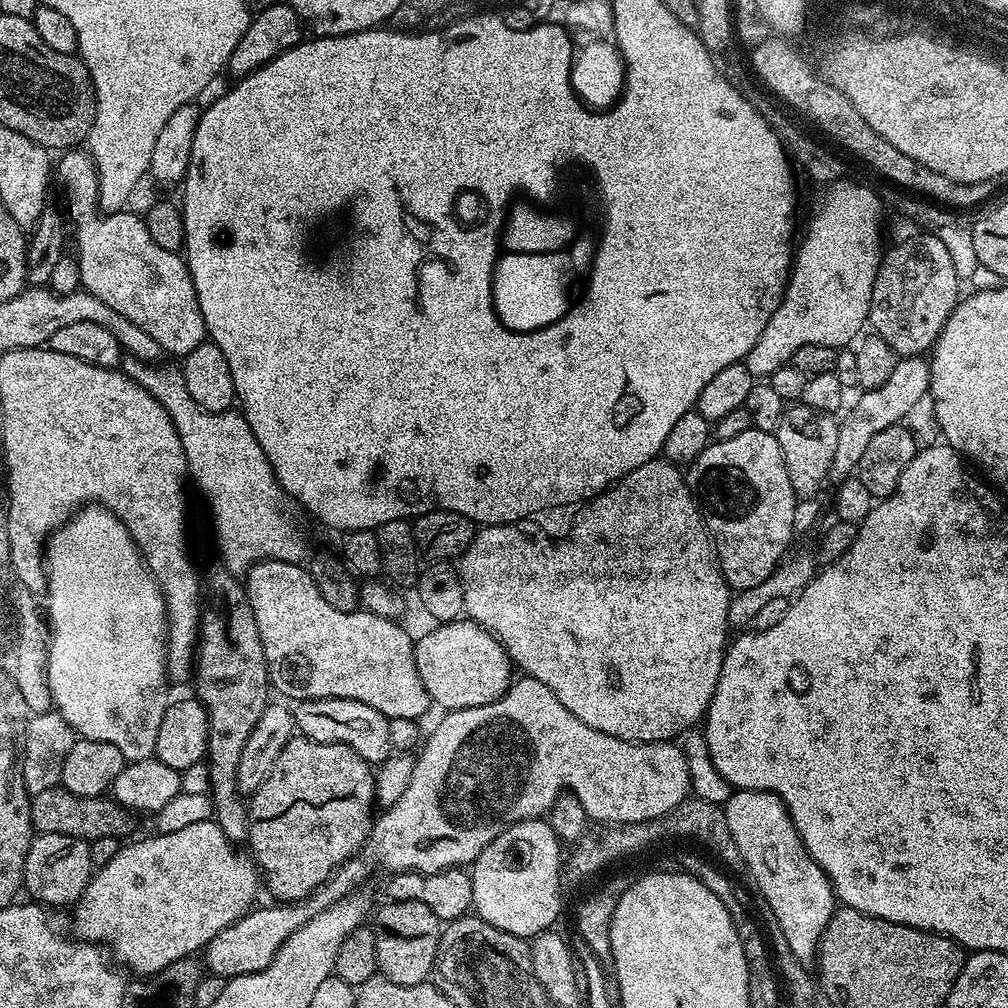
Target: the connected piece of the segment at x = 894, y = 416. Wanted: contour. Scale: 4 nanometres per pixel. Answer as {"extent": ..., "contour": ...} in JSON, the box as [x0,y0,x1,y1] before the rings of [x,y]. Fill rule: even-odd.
{"extent":[829,356,932,482],"contour":[[[906,356],[897,359],[894,371],[890,374],[890,378],[886,382],[882,382],[882,386],[870,388],[861,391],[860,397],[852,404],[852,409],[848,413],[843,413],[842,419],[839,421],[840,429],[838,430],[838,447],[834,450],[834,458],[829,472],[829,477],[836,482],[849,479],[860,467],[862,462],[862,454],[866,451],[866,442],[870,442],[870,438],[874,438],[874,434],[879,434],[881,430],[886,430],[890,426],[907,421],[907,416],[919,406],[923,400],[929,395],[932,386],[932,370],[929,361],[924,356]]]}

